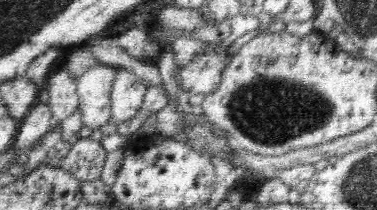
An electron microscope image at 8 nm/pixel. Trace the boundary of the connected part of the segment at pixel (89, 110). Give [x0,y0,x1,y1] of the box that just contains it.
[75,65,116,135]

